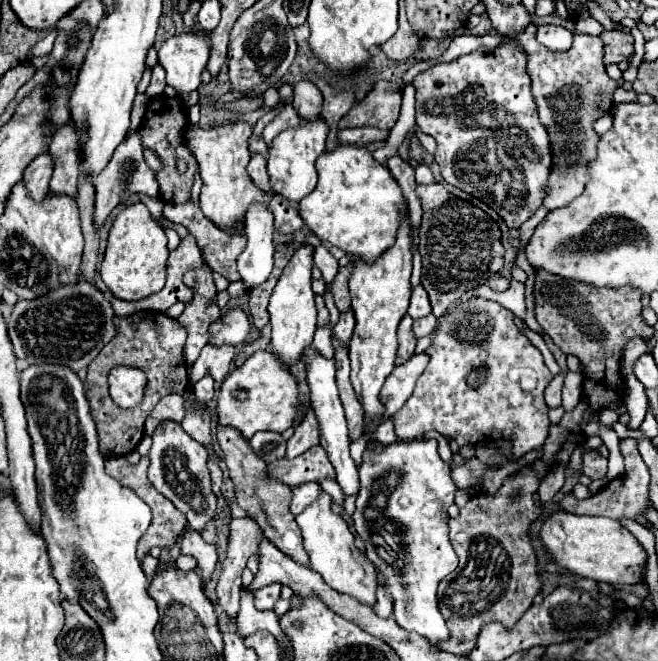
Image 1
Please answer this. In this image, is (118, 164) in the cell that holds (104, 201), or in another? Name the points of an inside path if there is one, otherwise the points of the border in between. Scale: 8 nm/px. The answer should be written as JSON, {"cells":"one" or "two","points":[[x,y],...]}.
{"cells":"one","points":[[109,183]]}

